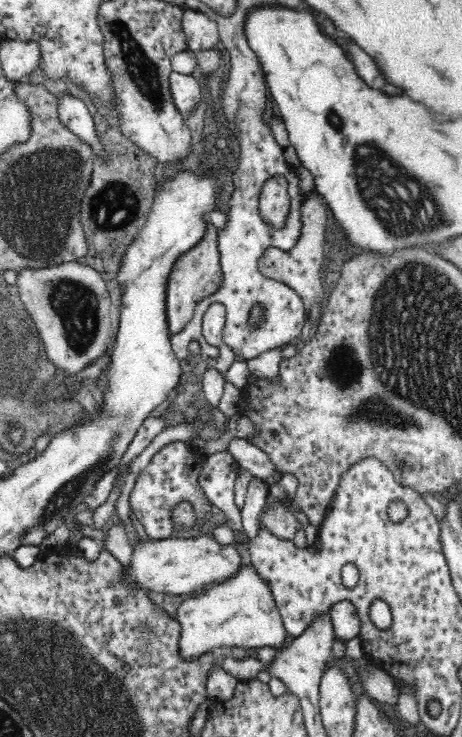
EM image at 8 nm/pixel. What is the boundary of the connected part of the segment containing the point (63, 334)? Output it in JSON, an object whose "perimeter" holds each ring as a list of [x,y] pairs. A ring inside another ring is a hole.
{"perimeter":[[[74,260],[49,263],[46,268],[18,266],[14,271],[16,292],[24,310],[36,322],[51,367],[73,372],[103,354],[112,330],[112,300],[98,270]]]}

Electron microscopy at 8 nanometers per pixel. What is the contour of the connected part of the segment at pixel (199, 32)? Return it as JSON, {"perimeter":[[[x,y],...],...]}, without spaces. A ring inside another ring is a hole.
{"perimeter":[[[185,11],[183,31],[187,36],[187,45],[190,50],[210,50],[219,46],[220,28],[200,11]]]}

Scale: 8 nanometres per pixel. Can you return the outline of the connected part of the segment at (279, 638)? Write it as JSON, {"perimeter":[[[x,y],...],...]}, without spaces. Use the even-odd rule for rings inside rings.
{"perimeter":[[[244,567],[235,580],[227,585],[216,586],[215,589],[184,597],[177,608],[180,623],[184,624],[182,647],[186,655],[198,654],[209,647],[262,647],[268,646],[280,652],[288,646],[292,638],[284,620],[281,618],[269,591],[262,586],[257,572],[250,567]]]}

